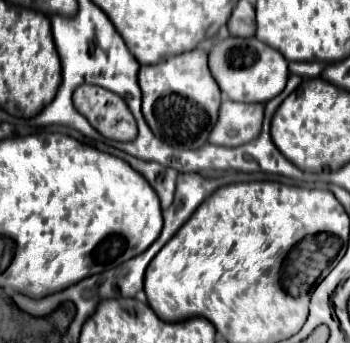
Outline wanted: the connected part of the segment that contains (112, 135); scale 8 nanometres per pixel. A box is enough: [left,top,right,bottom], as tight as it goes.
[73,85,137,141]

